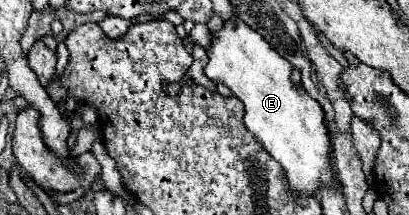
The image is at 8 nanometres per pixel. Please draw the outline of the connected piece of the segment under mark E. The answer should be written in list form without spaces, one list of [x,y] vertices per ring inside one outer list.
[[[232,18],[224,22],[224,26],[216,32],[212,32],[210,48],[208,52],[208,64],[204,66],[204,74],[214,82],[214,84],[224,84],[232,90],[236,98],[242,100],[246,114],[244,114],[244,124],[246,128],[262,142],[262,146],[272,154],[276,162],[286,170],[286,178],[290,186],[302,194],[316,194],[318,186],[324,182],[332,182],[332,170],[330,170],[330,138],[324,126],[324,110],[316,100],[300,86],[290,80],[292,74],[292,64],[282,58],[272,46],[256,34],[250,26],[240,22],[238,18]]]

